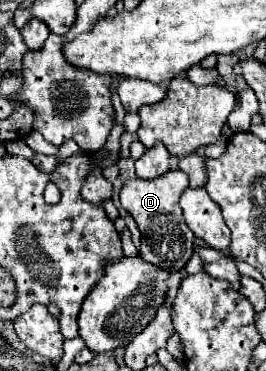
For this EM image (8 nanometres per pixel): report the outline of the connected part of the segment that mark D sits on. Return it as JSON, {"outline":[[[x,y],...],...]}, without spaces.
{"outline":[[[174,169],[156,179],[132,177],[120,189],[120,203],[134,217],[134,221],[138,223],[138,229],[142,233],[140,255],[146,257],[146,261],[156,263],[162,269],[170,269],[170,271],[184,269],[184,265],[188,263],[188,259],[194,251],[194,247],[192,247],[194,233],[184,223],[182,209],[178,205],[178,197],[180,197],[182,189],[186,189],[186,187],[188,187],[188,175],[180,169]]]}

